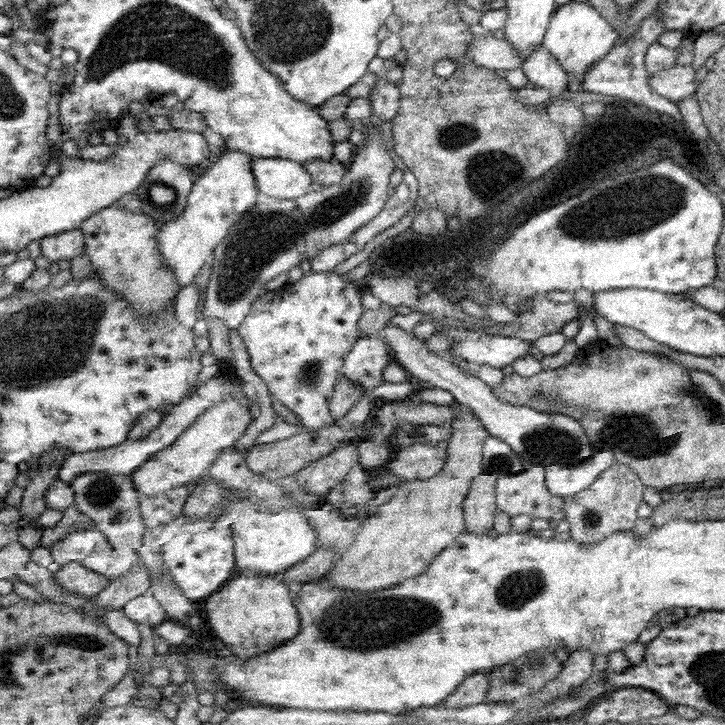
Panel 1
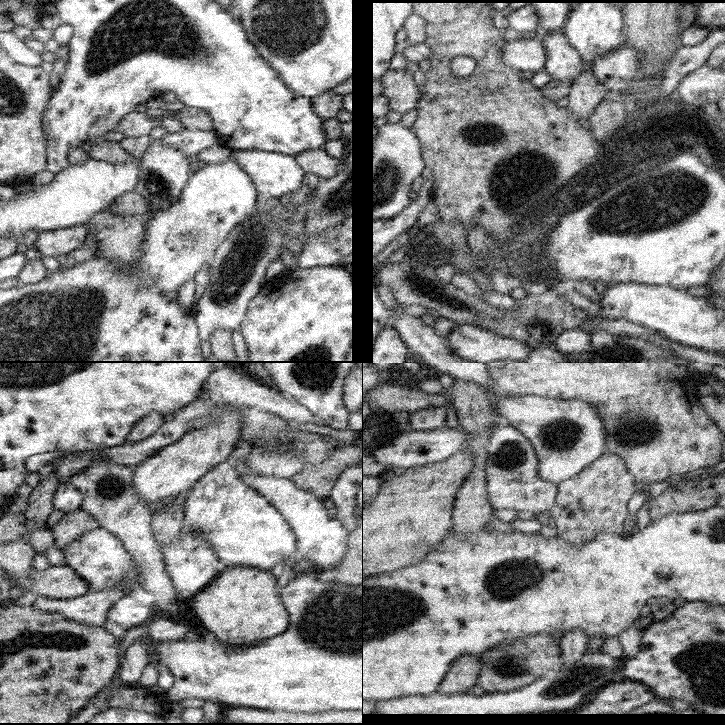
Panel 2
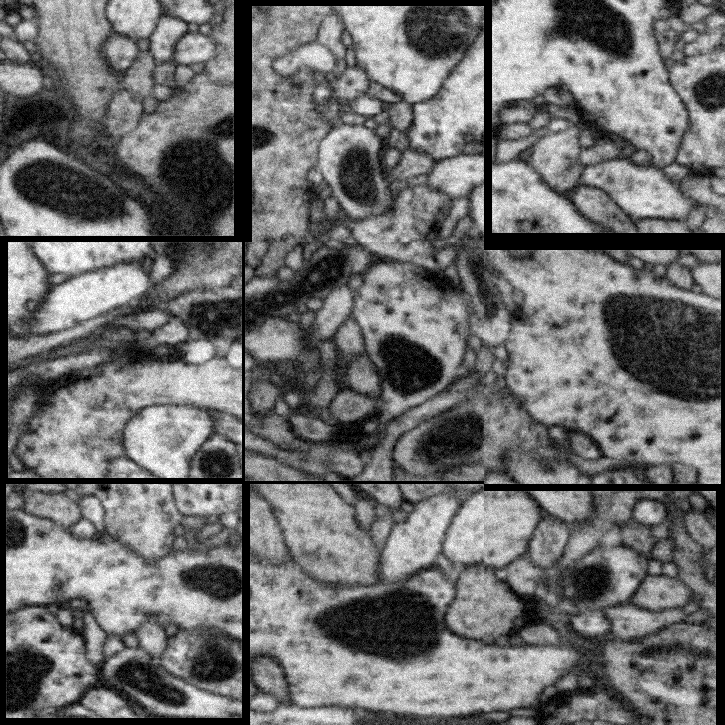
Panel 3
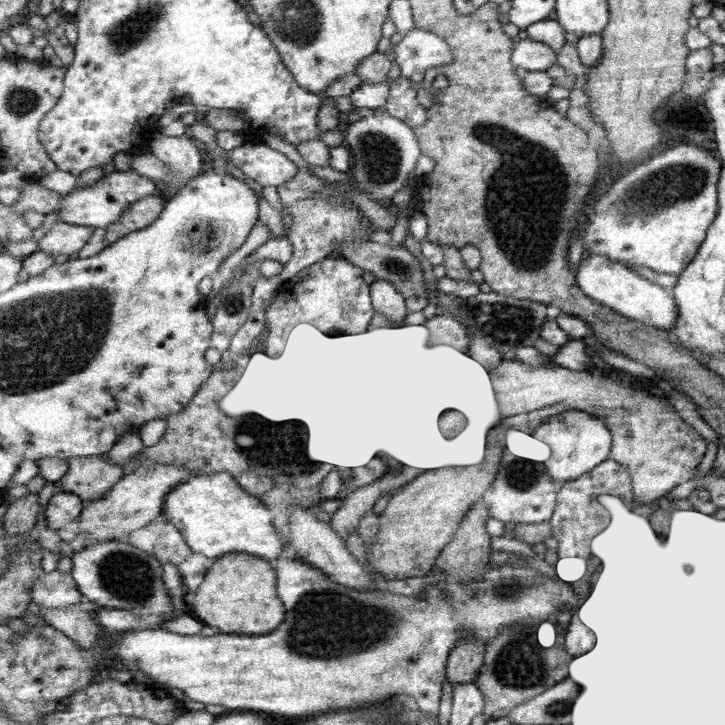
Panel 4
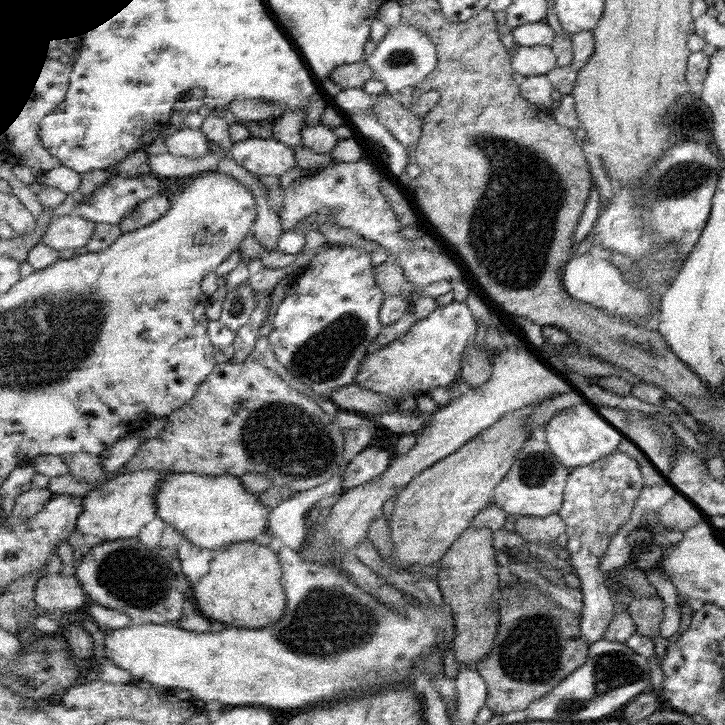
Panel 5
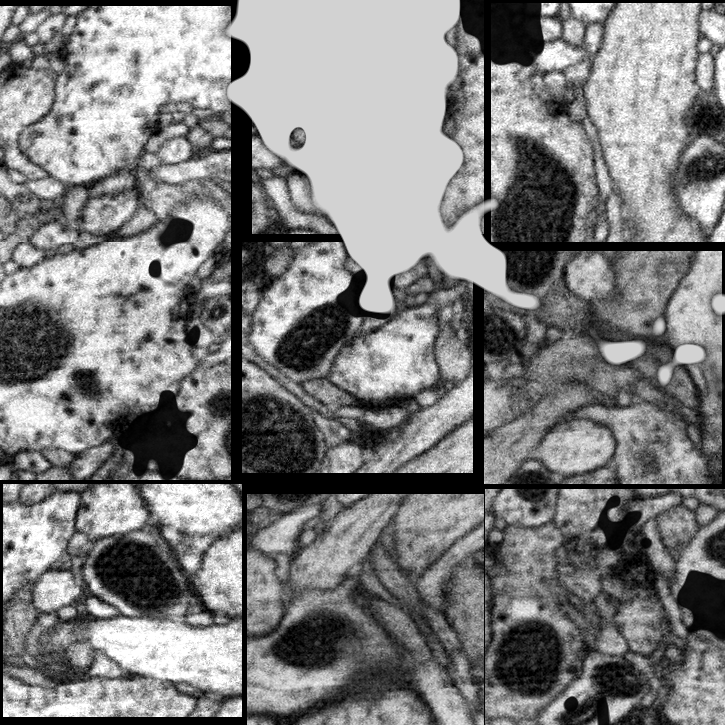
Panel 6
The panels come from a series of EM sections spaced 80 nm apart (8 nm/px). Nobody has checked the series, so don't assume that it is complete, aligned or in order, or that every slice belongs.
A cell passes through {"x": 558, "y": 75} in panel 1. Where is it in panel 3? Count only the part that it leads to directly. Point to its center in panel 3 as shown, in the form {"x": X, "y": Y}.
{"x": 166, "y": 30}

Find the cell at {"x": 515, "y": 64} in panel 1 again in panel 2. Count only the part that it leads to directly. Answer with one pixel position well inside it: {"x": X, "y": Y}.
{"x": 527, "y": 54}

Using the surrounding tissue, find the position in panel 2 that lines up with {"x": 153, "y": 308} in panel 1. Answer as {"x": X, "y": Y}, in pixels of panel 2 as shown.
{"x": 152, "y": 304}

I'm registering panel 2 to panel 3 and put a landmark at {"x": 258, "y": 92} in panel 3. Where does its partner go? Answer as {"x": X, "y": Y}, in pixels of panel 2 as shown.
{"x": 486, "y": 88}

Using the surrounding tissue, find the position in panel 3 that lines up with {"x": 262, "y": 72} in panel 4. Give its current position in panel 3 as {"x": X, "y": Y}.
{"x": 472, "y": 78}

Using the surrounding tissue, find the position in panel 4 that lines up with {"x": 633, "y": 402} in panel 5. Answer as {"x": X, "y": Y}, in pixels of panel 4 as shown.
{"x": 640, "y": 396}

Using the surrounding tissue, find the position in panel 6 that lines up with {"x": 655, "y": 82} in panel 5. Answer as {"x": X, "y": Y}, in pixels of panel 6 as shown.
{"x": 665, "y": 82}

